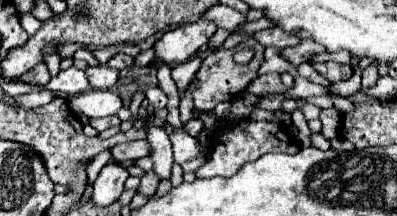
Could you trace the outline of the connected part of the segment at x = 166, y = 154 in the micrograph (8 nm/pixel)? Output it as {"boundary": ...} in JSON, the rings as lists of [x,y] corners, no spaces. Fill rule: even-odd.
{"boundary":[[[148,125],[148,135],[150,143],[150,159],[154,161],[154,173],[160,177],[160,181],[170,179],[172,171],[172,145],[166,133],[166,125]]]}

